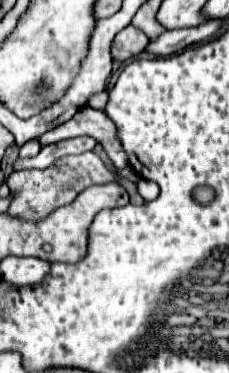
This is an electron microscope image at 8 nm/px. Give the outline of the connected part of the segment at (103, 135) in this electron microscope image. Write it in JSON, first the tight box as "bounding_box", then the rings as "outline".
{"bounding_box":[39,107,127,169],"outline":[[[83,107],[67,123],[41,135],[39,141],[41,141],[41,145],[49,145],[49,143],[71,139],[71,137],[83,137],[83,135],[93,137],[105,149],[107,157],[113,161],[113,165],[117,169],[127,167],[127,153],[123,151],[123,145],[117,137],[115,123],[103,111],[97,111],[91,107]]]}

